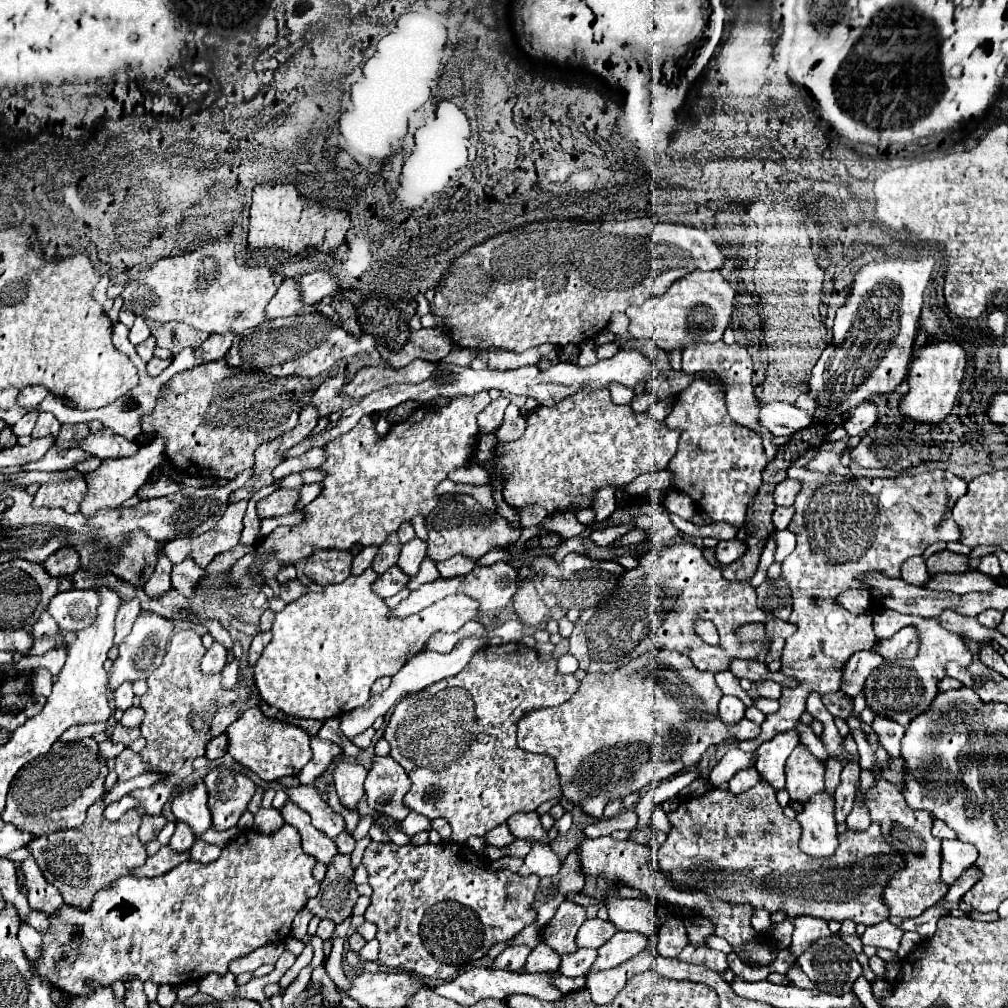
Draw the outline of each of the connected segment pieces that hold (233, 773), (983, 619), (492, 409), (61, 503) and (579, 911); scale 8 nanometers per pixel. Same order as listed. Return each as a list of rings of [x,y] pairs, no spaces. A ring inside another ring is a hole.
[[[226,765],[214,767],[204,777],[204,783],[210,793],[208,807],[212,813],[212,827],[216,831],[234,827],[246,811],[246,805],[256,791],[256,783],[246,773]]]
[[[988,609],[988,611],[982,611],[976,619],[980,625],[984,627],[990,627],[990,629],[996,629],[996,625],[1002,621],[1002,611],[996,611],[996,609]]]
[[[498,397],[496,401],[490,401],[488,407],[478,415],[478,427],[480,427],[480,433],[492,433],[504,419],[504,409],[506,405],[510,403],[508,397]]]
[[[82,477],[66,479],[62,483],[46,483],[34,495],[34,505],[36,507],[60,507],[66,513],[76,513],[86,493],[88,493],[88,487]]]
[[[564,901],[562,907],[558,907],[556,915],[550,919],[550,923],[544,927],[542,941],[546,941],[556,953],[574,953],[578,949],[576,945],[576,933],[580,925],[586,919],[586,909]]]

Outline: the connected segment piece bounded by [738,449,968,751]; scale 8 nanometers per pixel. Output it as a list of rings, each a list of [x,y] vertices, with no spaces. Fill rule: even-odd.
[[[816,449],[806,451],[802,457],[794,461],[788,469],[788,477],[796,479],[802,483],[800,493],[796,495],[794,501],[794,517],[788,525],[788,531],[792,531],[798,537],[796,549],[784,559],[782,563],[782,575],[792,587],[792,615],[790,623],[798,627],[798,631],[786,639],[784,655],[782,655],[782,673],[788,677],[800,679],[802,685],[788,689],[782,689],[780,697],[780,711],[772,713],[766,717],[762,723],[762,733],[754,741],[740,741],[738,747],[744,751],[756,751],[764,741],[774,739],[778,733],[794,729],[802,713],[806,711],[806,699],[810,693],[834,693],[840,689],[840,679],[842,679],[842,667],[844,663],[856,653],[870,649],[878,639],[872,631],[872,617],[878,607],[878,599],[874,599],[874,607],[862,615],[852,615],[844,607],[834,605],[834,597],[840,595],[842,591],[848,589],[866,589],[862,583],[858,583],[858,575],[880,569],[886,571],[892,577],[900,575],[900,565],[914,555],[922,555],[926,549],[938,541],[960,541],[960,531],[958,525],[952,519],[952,507],[954,503],[966,493],[968,483],[960,477],[956,477],[950,471],[926,471],[918,475],[898,475],[890,479],[880,479],[880,477],[838,477],[838,481],[832,481],[834,475],[818,475],[816,479],[808,479],[808,469],[806,463],[814,459]]]

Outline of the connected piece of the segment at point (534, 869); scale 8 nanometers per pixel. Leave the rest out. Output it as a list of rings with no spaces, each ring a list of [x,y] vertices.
[[[532,843],[532,849],[524,857],[524,865],[520,867],[518,875],[528,877],[530,873],[536,873],[540,877],[548,877],[548,875],[554,875],[558,869],[560,869],[560,859],[550,847]]]

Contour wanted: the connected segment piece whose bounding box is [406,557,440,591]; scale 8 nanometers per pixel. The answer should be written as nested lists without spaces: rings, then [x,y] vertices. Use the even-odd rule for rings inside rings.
[[[424,559],[422,561],[422,567],[420,567],[420,571],[418,571],[418,575],[416,577],[412,577],[408,583],[406,583],[406,587],[410,589],[410,591],[414,591],[414,589],[418,589],[420,585],[424,585],[424,583],[430,583],[430,581],[436,581],[440,575],[438,575],[438,567],[436,567],[436,563],[432,561],[432,559]]]

